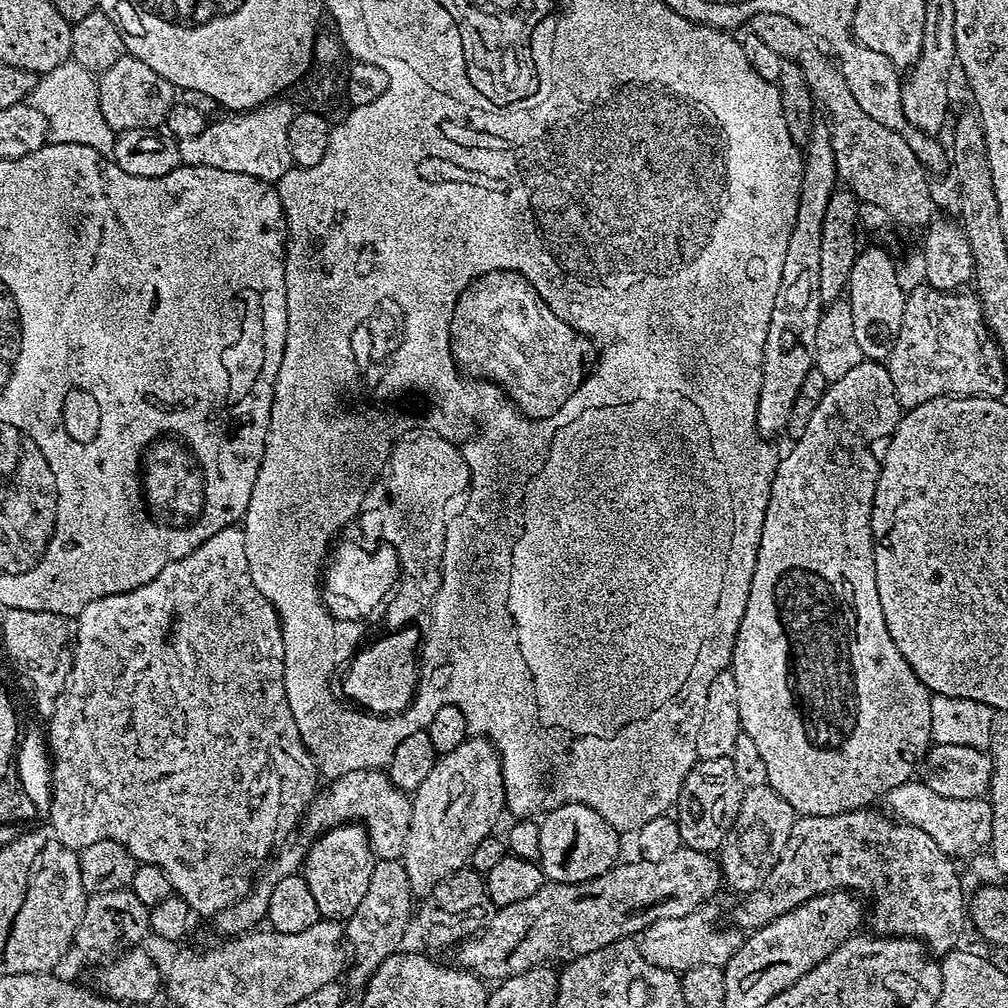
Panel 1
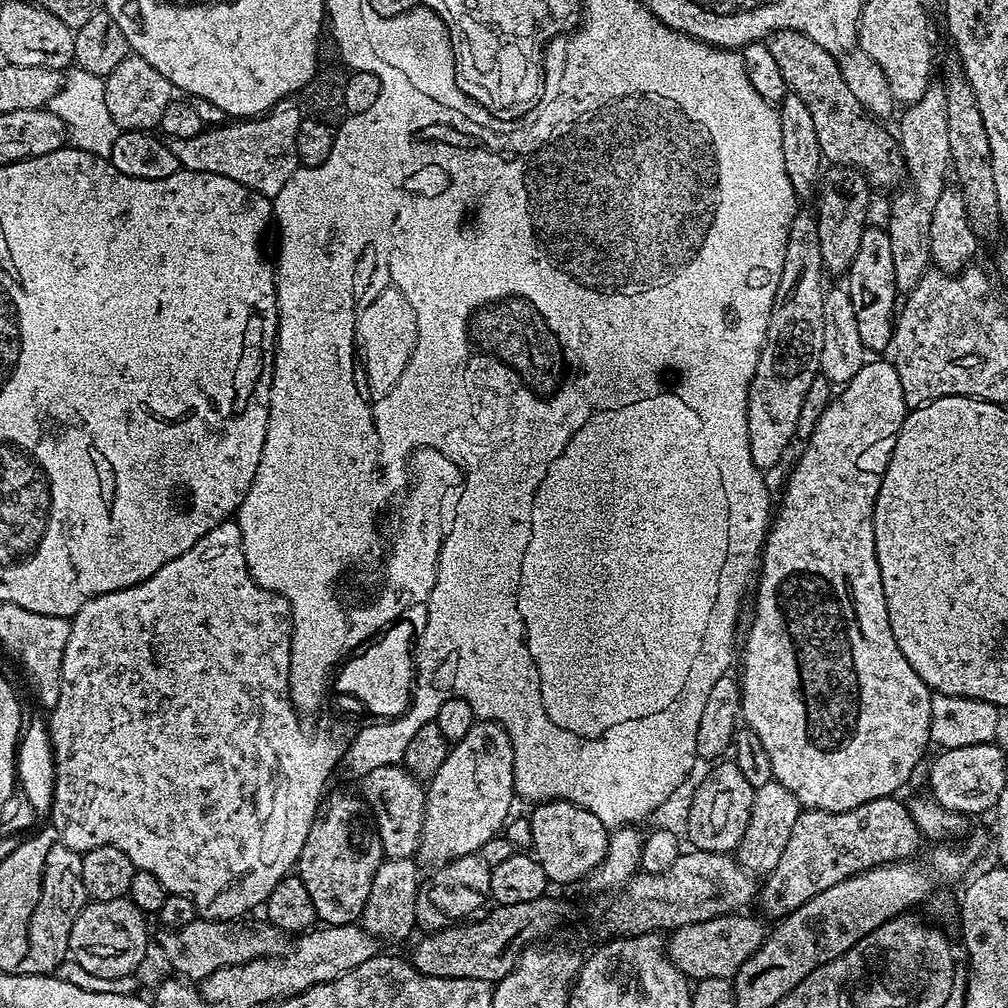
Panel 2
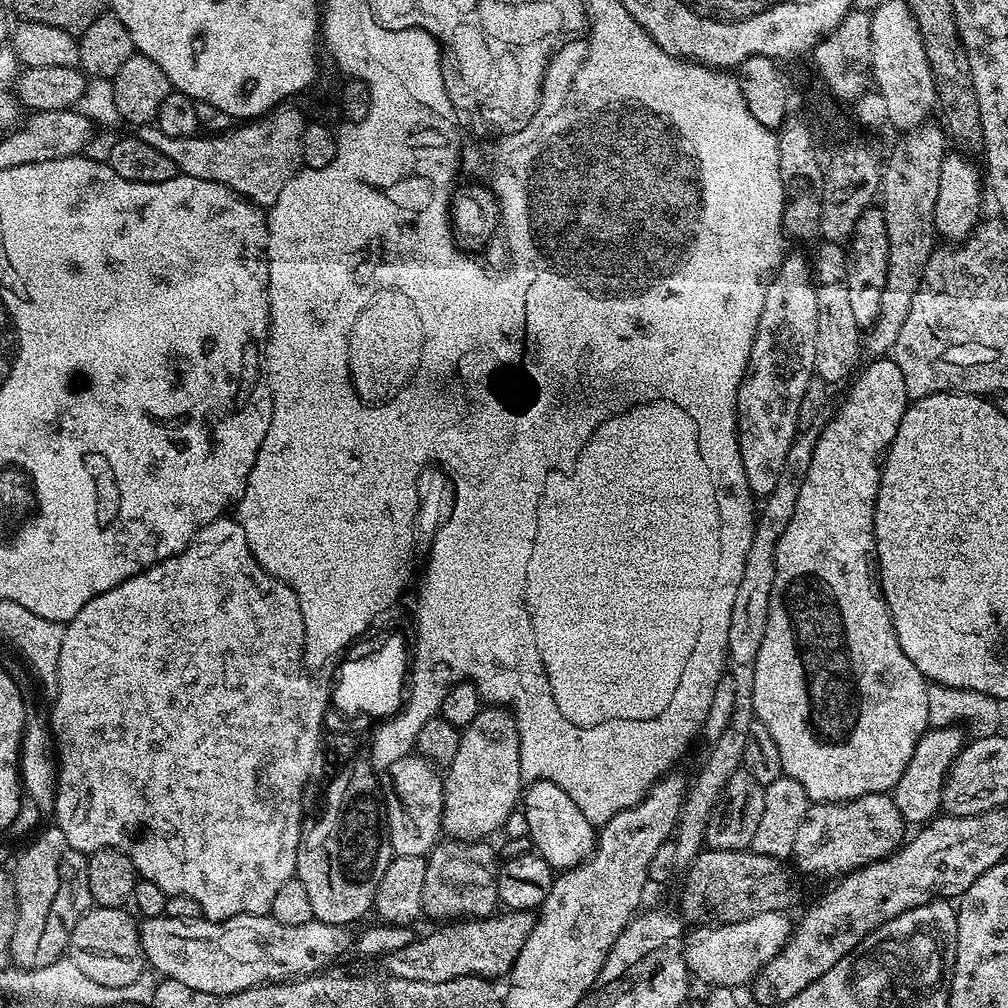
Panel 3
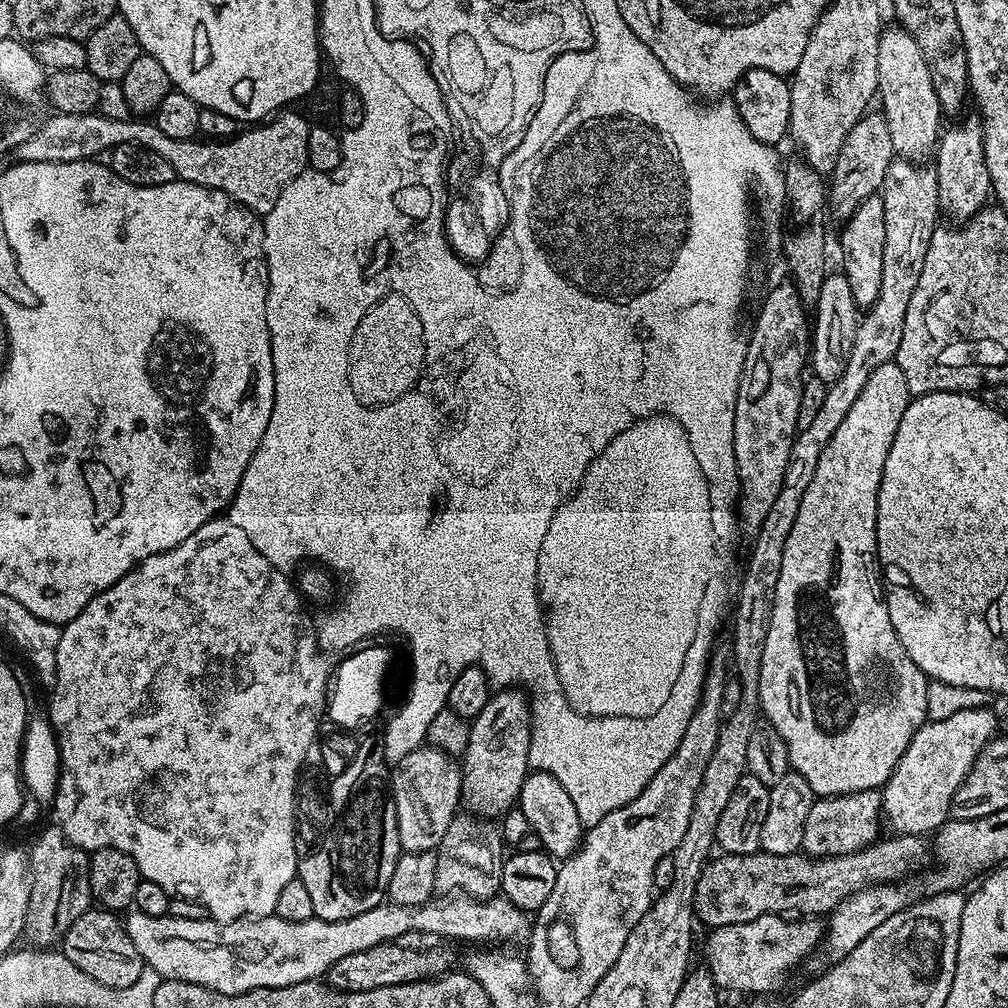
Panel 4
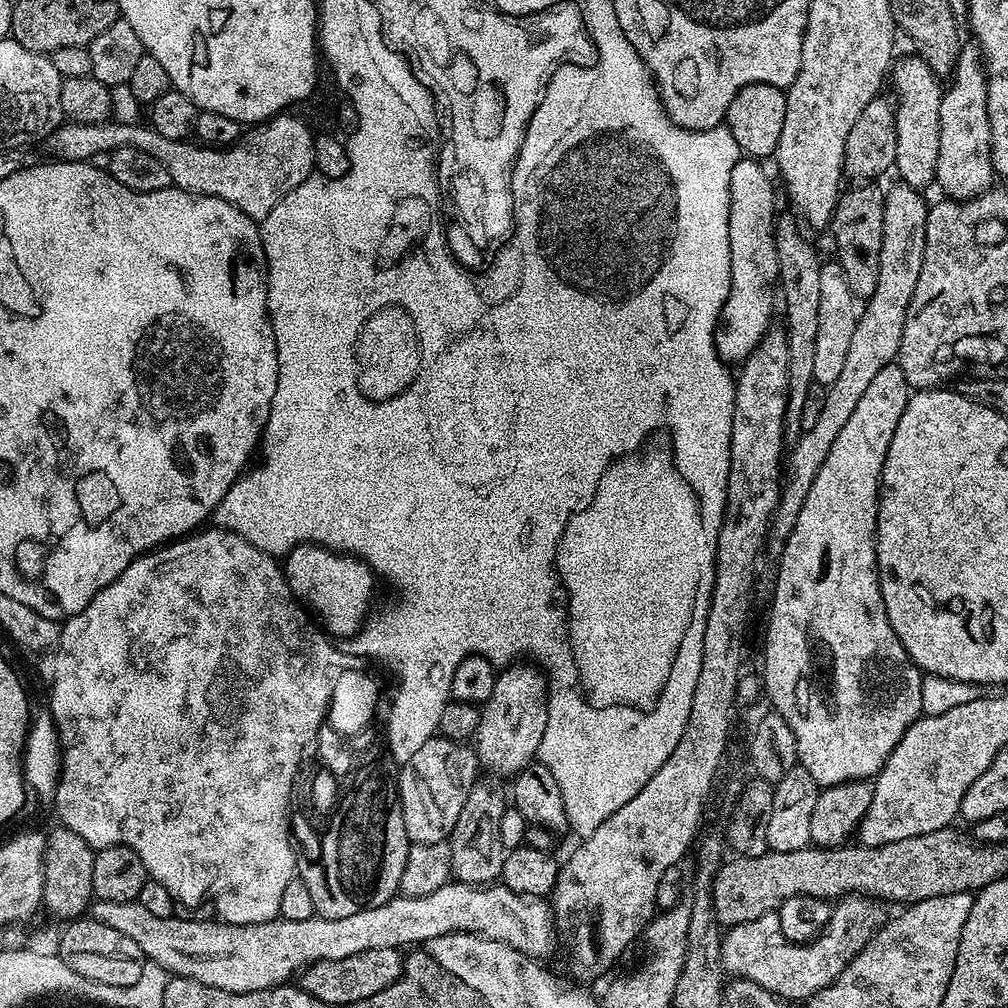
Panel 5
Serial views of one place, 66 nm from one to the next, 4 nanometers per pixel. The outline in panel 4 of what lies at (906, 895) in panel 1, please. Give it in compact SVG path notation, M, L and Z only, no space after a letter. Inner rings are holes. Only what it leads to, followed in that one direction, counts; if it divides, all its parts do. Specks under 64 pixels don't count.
M878 788L845 796L818 798L814 806L810 806L810 814L806 818L806 830L802 833L803 851L813 858L861 852L881 839L883 811L884 798Z

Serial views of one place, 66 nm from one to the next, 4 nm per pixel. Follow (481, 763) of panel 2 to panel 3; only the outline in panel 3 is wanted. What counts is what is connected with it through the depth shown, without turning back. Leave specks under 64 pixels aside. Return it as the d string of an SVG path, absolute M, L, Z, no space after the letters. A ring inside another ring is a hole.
M503 706L481 707L478 718L461 731L458 754L446 768L443 831L457 840L483 841L491 832L503 829L506 818L517 811L521 800L520 731L516 717Z

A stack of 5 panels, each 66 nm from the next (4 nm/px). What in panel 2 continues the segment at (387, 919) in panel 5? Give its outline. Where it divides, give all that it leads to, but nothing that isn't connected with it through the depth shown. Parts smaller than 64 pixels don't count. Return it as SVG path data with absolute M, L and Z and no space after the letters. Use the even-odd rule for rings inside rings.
M198 918L185 928L165 931L165 936L160 940L160 948L165 958L172 963L176 971L173 973L192 982L203 982L208 976L226 967L237 967L268 957L283 957L289 951L290 944L284 941L287 940L285 933L279 932L272 924L261 922L253 928L243 928L240 924L243 923Z

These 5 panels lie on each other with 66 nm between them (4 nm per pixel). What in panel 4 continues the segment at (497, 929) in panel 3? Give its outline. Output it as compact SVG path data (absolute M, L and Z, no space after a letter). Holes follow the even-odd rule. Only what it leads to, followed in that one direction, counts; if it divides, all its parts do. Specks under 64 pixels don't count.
M393 942L370 946L370 950L358 950L358 954L346 954L339 962L334 962L326 973L326 980L337 992L365 992L378 990L382 986L409 984L415 980L435 978L449 971L448 956L443 947L419 952L408 950Z

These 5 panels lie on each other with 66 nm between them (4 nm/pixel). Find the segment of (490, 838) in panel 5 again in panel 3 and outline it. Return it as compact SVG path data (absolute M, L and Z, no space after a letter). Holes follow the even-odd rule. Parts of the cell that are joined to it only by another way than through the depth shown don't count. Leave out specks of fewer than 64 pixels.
M444 838L428 853L426 883L422 886L422 912L436 922L455 918L483 918L497 911L500 895L496 885L498 852L488 842Z

